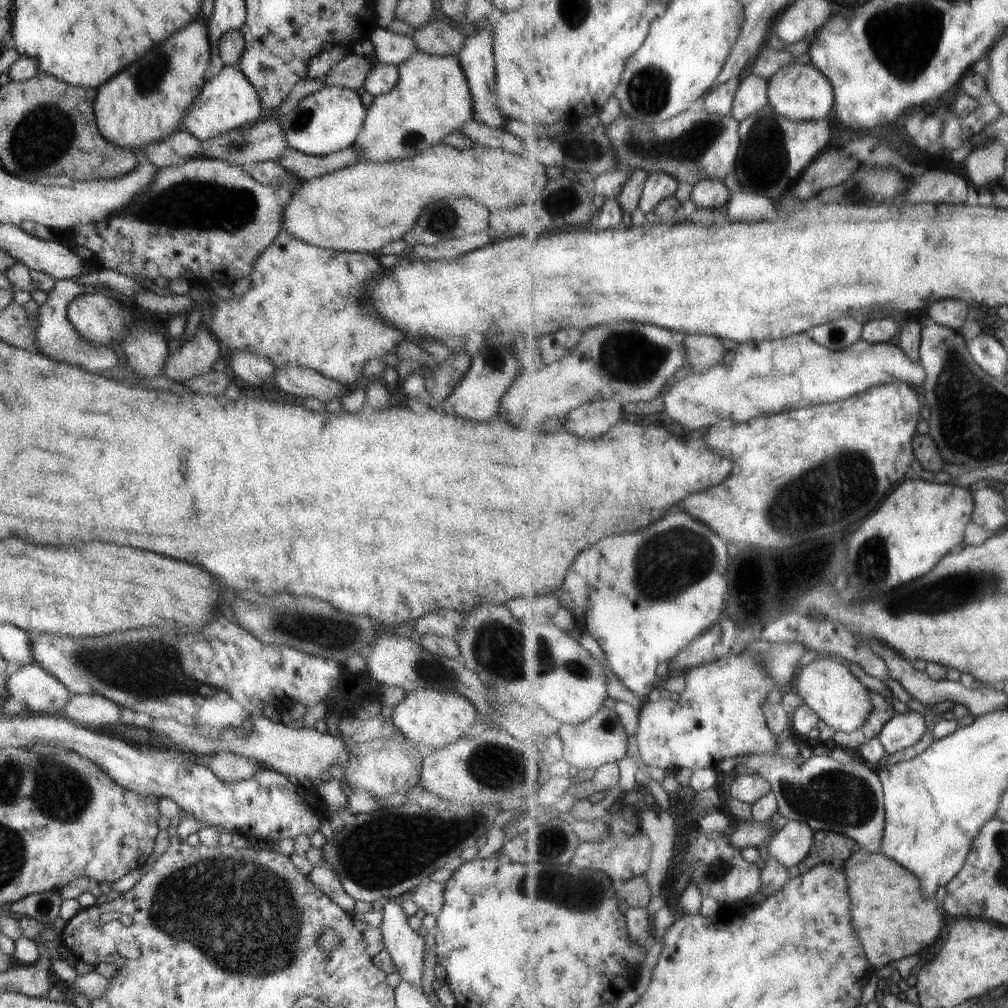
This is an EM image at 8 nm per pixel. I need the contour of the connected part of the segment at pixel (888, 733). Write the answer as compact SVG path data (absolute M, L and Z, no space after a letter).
M915 711L897 713L884 727L881 740L889 754L896 754L918 744L931 723L930 718Z

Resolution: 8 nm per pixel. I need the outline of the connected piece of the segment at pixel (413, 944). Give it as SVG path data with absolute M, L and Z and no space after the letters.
M399 900L387 901L382 908L382 924L379 928L393 968L404 982L421 988L427 954L424 938L408 926L409 916L404 914Z

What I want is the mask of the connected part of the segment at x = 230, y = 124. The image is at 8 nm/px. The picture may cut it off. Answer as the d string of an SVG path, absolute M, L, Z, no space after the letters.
M225 66L218 75L206 81L204 88L192 102L192 108L186 112L182 128L200 141L210 140L240 127L254 124L262 120L265 114L256 88L248 82L243 72L237 67Z

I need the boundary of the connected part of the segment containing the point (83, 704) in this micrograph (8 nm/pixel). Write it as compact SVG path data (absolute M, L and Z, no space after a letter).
M71 694L64 710L58 714L66 719L80 721L90 729L101 730L102 726L114 726L121 722L120 706L95 694Z

